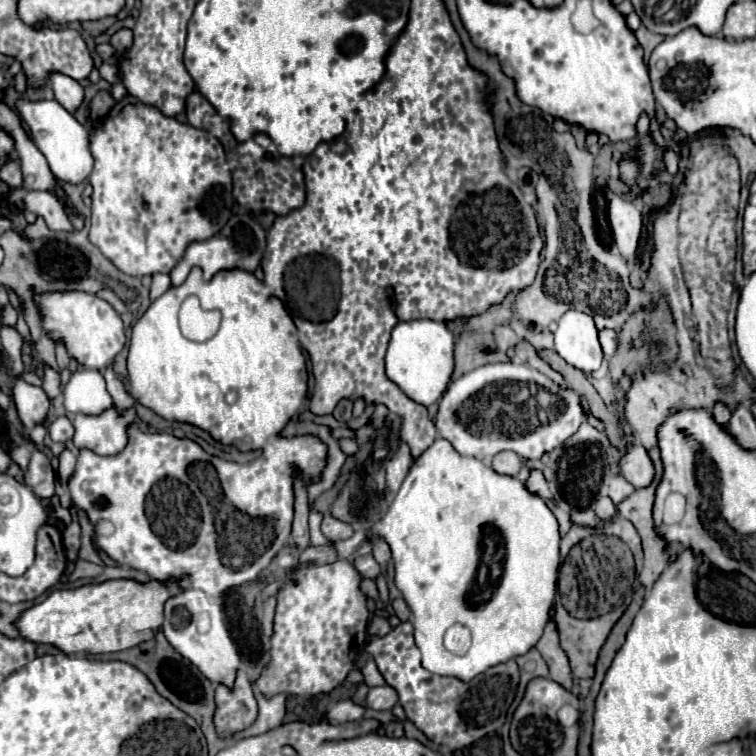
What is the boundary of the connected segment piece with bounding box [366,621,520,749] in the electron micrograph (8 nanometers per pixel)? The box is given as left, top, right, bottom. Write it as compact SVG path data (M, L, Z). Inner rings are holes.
M410 621L406 623L400 623L398 627L394 627L388 635L384 637L370 637L366 649L368 653L372 653L384 681L396 689L398 697L400 697L400 705L404 707L404 713L406 717L434 743L440 743L440 745L446 745L450 749L462 749L462 747L468 747L472 745L474 741L482 739L484 735L490 735L494 731L498 731L504 721L506 721L506 715L508 715L508 707L512 705L514 697L516 697L516 691L518 691L518 683L520 683L520 669L518 669L518 663L514 659L506 661L506 663L500 663L496 667L492 667L490 671L474 677L472 681L460 681L456 677L442 677L442 675L434 675L430 671L426 671L422 665L420 665L420 651L414 643L414 635L412 635L414 627Z

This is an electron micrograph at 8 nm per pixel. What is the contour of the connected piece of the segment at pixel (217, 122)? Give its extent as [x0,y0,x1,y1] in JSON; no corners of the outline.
[186,91,230,131]

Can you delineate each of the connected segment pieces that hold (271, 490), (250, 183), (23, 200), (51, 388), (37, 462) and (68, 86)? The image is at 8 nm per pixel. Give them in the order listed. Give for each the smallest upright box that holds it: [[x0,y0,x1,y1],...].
[[68,425,326,597],[222,133,306,215],[10,189,74,231],[44,369,60,399],[24,449,56,497],[50,73,84,113]]

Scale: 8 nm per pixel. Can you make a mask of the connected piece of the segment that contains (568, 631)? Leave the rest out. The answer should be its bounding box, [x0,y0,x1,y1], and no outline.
[554,603,622,679]

